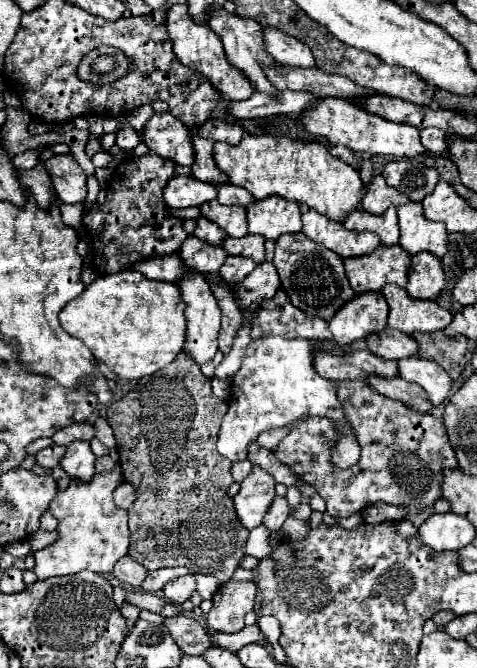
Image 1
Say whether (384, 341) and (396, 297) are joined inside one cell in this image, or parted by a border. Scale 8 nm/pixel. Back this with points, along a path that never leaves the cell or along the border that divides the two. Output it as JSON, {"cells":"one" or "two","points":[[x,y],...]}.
{"cells":"two","points":[[388,327],[394,328],[395,330],[400,330],[405,334],[413,335]]}

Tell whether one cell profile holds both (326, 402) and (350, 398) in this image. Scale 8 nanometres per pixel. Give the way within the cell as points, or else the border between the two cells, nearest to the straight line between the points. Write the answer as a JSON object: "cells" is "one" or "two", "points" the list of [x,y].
{"cells":"two","points":[[361,452],[361,446],[355,440],[349,422],[345,420],[345,410],[342,409],[342,404],[339,402],[336,381]]}

